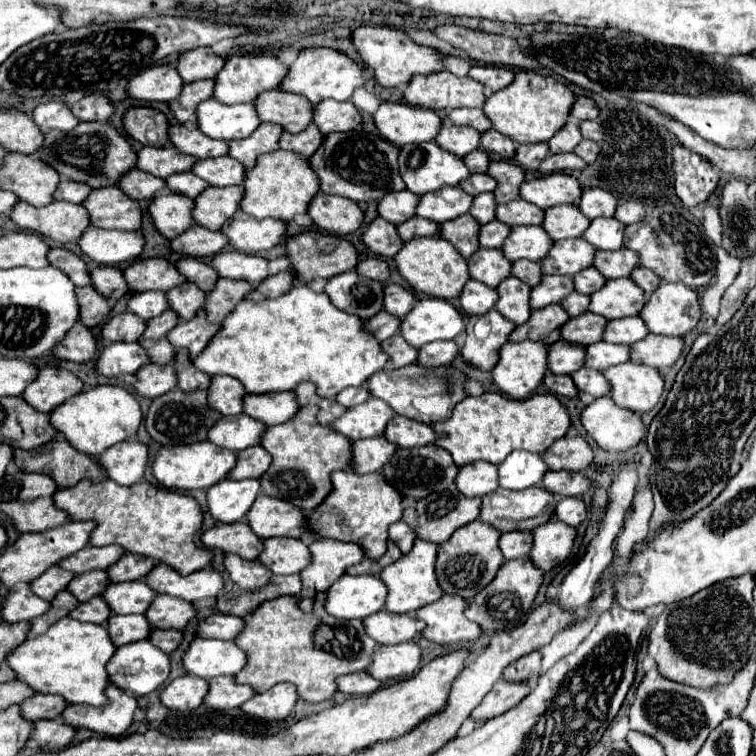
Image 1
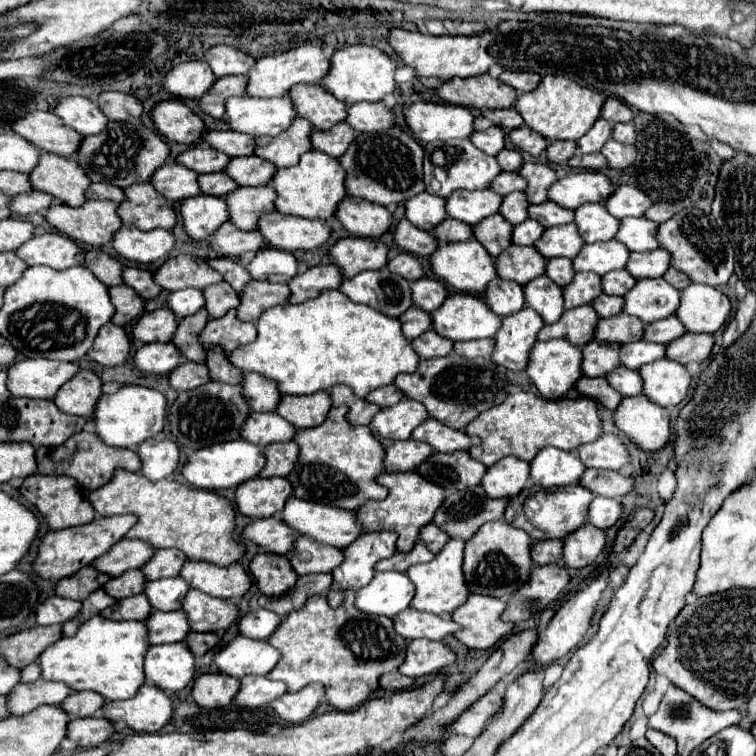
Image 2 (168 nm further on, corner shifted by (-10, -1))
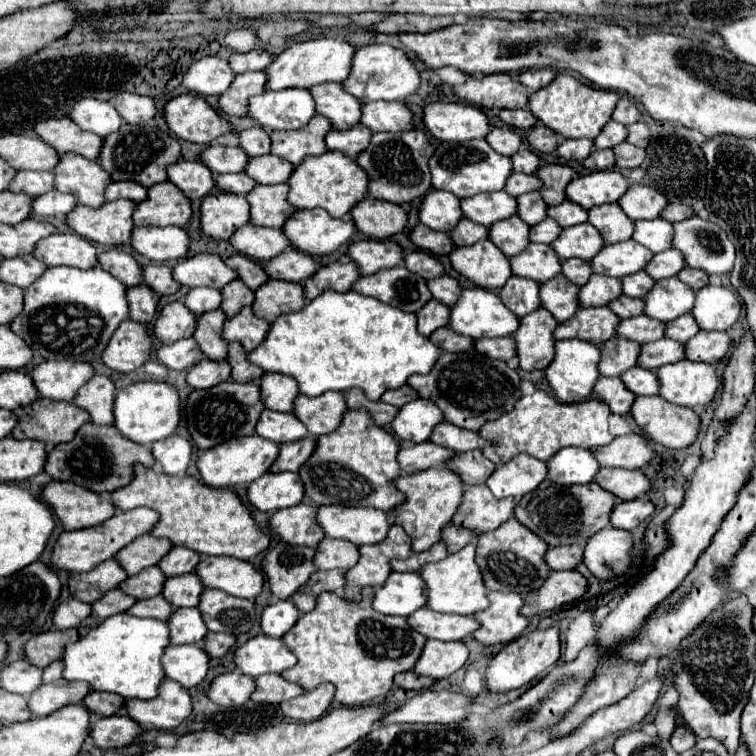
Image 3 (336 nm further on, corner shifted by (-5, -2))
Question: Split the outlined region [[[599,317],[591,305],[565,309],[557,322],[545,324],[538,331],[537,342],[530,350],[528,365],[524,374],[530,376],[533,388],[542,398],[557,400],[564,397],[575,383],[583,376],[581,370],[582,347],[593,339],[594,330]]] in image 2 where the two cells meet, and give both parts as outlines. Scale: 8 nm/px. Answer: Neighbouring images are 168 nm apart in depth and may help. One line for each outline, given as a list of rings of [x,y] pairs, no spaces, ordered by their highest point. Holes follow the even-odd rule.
[[[591,305],[565,309],[557,322],[545,324],[538,331],[537,341],[564,339],[581,347],[593,339],[599,317]]]
[[[554,339],[547,341],[537,341],[533,349],[530,350],[528,365],[524,374],[530,376],[533,388],[542,398],[547,400],[557,400],[564,397],[569,390],[574,388],[575,383],[583,376],[581,370],[582,354],[581,346],[571,344],[568,340]]]

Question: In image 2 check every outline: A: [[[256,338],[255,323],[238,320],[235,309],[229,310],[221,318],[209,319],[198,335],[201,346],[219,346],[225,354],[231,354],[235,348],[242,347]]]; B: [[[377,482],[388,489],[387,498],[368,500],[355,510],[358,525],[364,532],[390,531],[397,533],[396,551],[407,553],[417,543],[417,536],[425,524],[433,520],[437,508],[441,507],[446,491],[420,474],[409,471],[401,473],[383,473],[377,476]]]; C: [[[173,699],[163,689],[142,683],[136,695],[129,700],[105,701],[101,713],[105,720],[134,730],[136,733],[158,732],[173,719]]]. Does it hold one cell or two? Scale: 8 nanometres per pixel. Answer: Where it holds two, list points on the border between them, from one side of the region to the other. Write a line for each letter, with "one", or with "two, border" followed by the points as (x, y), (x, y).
A: one
B: one
C: one

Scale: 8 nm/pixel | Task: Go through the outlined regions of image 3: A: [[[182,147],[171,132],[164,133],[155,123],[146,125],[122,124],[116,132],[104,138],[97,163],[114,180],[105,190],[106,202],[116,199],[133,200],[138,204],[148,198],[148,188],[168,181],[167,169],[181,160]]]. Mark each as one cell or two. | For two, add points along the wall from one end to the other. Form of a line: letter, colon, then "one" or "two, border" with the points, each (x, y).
A: two, border (114, 182), (117, 180), (136, 180), (147, 188)

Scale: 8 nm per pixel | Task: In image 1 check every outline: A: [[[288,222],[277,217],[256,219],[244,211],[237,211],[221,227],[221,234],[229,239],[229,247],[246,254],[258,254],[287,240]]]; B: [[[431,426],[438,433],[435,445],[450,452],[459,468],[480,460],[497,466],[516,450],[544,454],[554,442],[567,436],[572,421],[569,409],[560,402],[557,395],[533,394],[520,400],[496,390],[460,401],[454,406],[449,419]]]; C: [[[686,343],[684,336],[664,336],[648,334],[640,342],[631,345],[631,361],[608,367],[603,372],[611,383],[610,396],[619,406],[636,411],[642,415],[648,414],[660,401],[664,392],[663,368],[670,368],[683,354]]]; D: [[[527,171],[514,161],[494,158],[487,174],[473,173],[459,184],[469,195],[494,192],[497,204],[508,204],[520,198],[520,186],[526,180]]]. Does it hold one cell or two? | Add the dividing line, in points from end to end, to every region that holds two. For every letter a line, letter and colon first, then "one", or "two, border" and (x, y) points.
A: one
B: one
C: two, border (631, 360), (648, 364), (660, 370)
D: two, border (486, 174), (491, 175), (497, 181), (494, 191)

